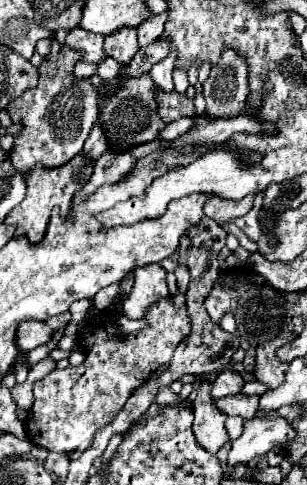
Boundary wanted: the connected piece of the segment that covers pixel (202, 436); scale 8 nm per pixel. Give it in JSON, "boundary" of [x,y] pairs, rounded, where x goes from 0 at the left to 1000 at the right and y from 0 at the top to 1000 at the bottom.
{"boundary":[[[658,784],[638,825],[632,825],[632,895],[651,920],[678,924],[684,936],[704,936],[717,920],[743,911],[743,895],[730,882],[736,854],[691,829],[684,816],[684,788]]]}

